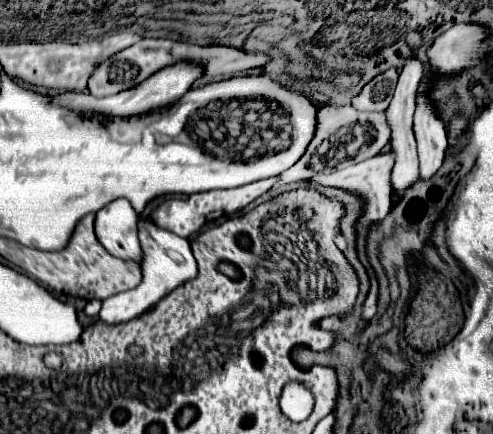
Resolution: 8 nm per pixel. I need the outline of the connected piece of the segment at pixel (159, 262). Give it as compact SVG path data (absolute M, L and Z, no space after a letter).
M139 220L139 240L141 240L141 248L143 248L143 262L141 262L143 280L137 288L111 296L103 302L99 318L105 324L121 324L121 322L129 322L129 320L137 318L147 308L155 306L171 290L175 290L177 286L193 280L197 276L197 262L193 258L191 246L185 238L179 238L167 230L161 230L151 220Z

